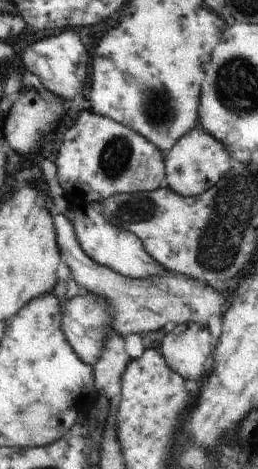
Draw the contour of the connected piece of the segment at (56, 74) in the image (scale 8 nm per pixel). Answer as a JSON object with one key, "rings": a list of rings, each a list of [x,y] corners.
{"rings":[[[66,28],[58,35],[50,35],[50,37],[32,41],[30,45],[22,47],[19,62],[23,69],[38,76],[48,91],[64,101],[72,101],[86,86],[88,53],[86,53],[86,47],[82,45],[82,39],[78,37],[78,33],[73,28]]]}

